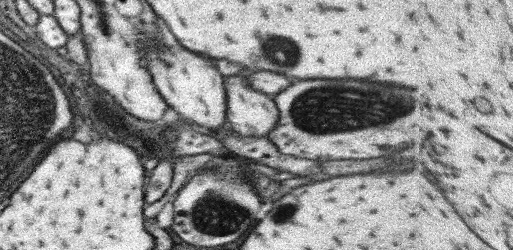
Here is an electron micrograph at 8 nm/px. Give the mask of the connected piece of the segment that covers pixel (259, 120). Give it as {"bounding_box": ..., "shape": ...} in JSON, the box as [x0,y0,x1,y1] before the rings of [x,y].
{"bounding_box":[227,74,279,138],"shape":[[[238,74],[227,79],[227,119],[235,135],[267,138],[278,127],[279,110],[273,96],[249,87],[248,77]]]}

